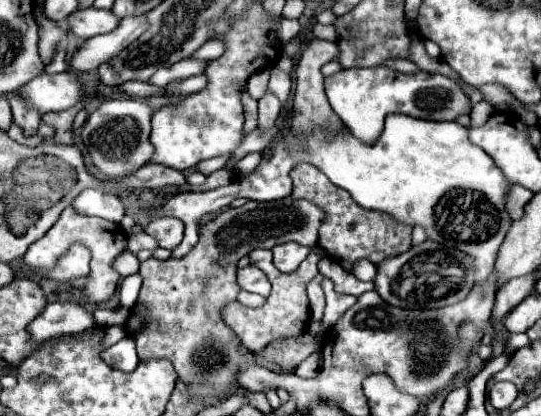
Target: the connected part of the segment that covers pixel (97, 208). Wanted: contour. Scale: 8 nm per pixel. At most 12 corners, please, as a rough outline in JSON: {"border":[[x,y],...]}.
{"border":[[93,188],[72,204],[78,214],[120,222],[124,206],[118,196]]}

